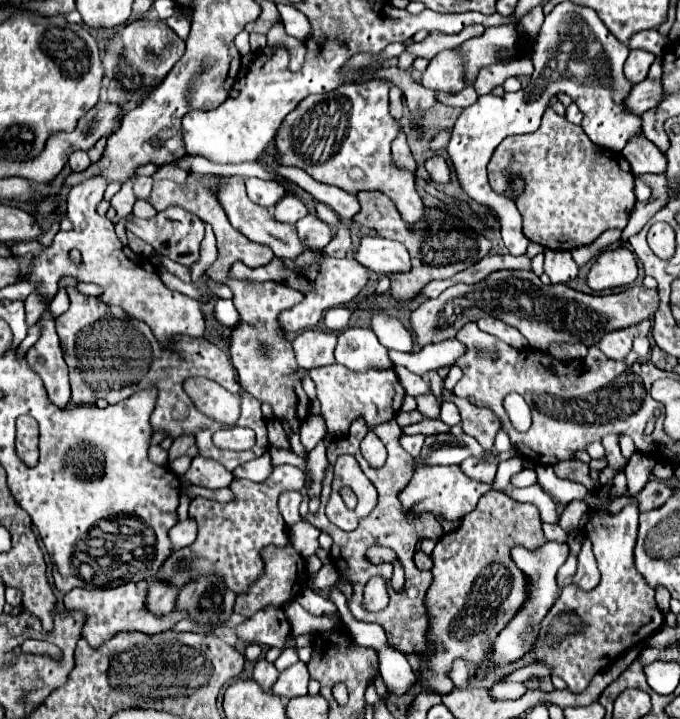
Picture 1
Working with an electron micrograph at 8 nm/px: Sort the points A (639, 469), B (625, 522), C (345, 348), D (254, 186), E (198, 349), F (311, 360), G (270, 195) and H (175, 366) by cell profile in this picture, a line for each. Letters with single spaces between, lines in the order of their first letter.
A
B
C
D G
E H
F

